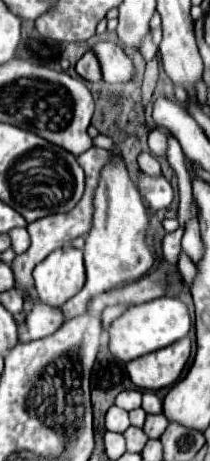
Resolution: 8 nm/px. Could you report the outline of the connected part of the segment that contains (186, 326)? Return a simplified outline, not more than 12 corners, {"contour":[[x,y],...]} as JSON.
{"contour":[[176,297],[132,305],[108,327],[108,349],[128,363],[186,337]]}

